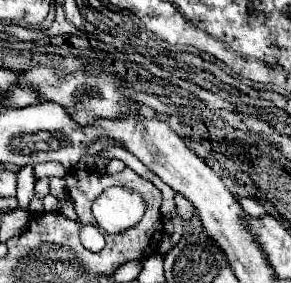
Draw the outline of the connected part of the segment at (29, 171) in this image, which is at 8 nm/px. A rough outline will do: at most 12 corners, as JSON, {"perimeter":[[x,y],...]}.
{"perimeter":[[32,166],[17,174],[16,198],[24,210],[35,193]]}

